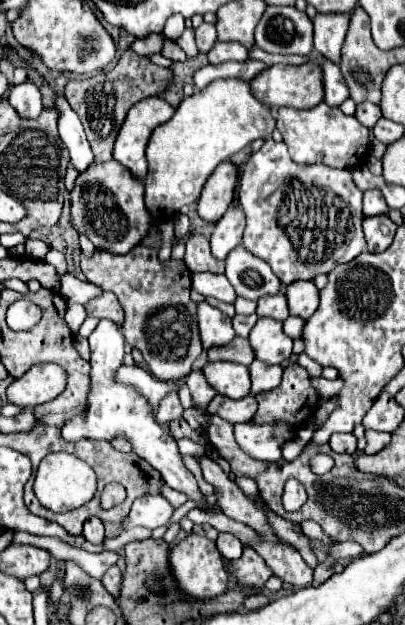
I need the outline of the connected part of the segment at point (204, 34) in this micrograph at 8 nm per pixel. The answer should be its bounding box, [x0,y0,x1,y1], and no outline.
[195,23,217,53]

